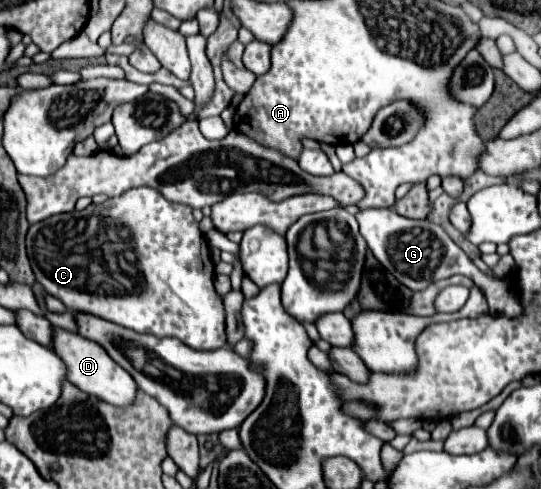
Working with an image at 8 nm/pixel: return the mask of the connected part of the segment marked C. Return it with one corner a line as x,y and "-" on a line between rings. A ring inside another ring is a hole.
140,186
118,198
110,198
100,206
90,204
82,212
74,210
32,224
26,236
26,246
36,280
72,312
90,312
134,332
148,332
160,338
174,336
194,350
226,346
224,308
214,290
214,262
190,206
170,202
162,198
158,190
-
122,254
134,254
134,266
122,266
122,262
126,262
122,260

